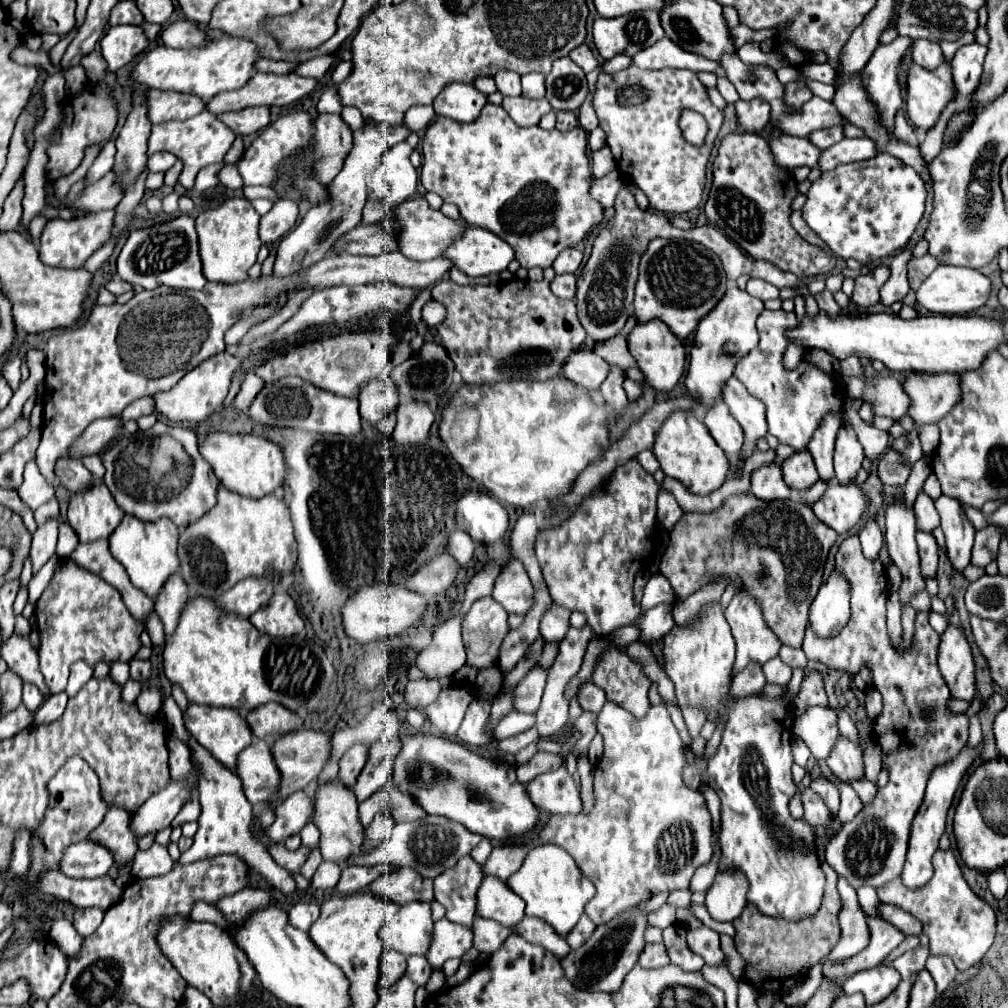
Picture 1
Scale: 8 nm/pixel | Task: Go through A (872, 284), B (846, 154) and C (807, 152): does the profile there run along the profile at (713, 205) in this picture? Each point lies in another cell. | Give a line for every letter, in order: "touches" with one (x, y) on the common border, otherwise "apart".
A: apart
B: apart
C: touches (775, 159)

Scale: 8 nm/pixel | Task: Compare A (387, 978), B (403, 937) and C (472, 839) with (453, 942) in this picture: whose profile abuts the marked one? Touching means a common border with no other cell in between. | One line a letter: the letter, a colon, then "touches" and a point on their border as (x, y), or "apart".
A: apart
B: touches (431, 939)
C: apart

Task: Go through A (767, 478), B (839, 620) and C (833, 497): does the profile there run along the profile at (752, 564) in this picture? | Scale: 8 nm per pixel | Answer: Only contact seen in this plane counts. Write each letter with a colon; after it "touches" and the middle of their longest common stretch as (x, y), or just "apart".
A: touches (765, 499)
B: touches (812, 602)
C: touches (821, 521)

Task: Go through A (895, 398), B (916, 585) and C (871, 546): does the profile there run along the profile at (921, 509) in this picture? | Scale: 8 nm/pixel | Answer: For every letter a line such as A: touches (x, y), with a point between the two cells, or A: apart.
A: apart
B: touches (915, 519)
C: apart

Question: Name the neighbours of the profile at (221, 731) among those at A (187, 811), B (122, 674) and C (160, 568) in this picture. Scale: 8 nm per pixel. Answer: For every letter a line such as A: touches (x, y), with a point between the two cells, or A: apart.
A: apart
B: apart
C: apart

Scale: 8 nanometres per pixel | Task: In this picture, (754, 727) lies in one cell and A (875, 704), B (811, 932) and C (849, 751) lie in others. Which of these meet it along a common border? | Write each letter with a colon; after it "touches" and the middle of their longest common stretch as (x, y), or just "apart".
A: apart
B: touches (798, 920)
C: apart

